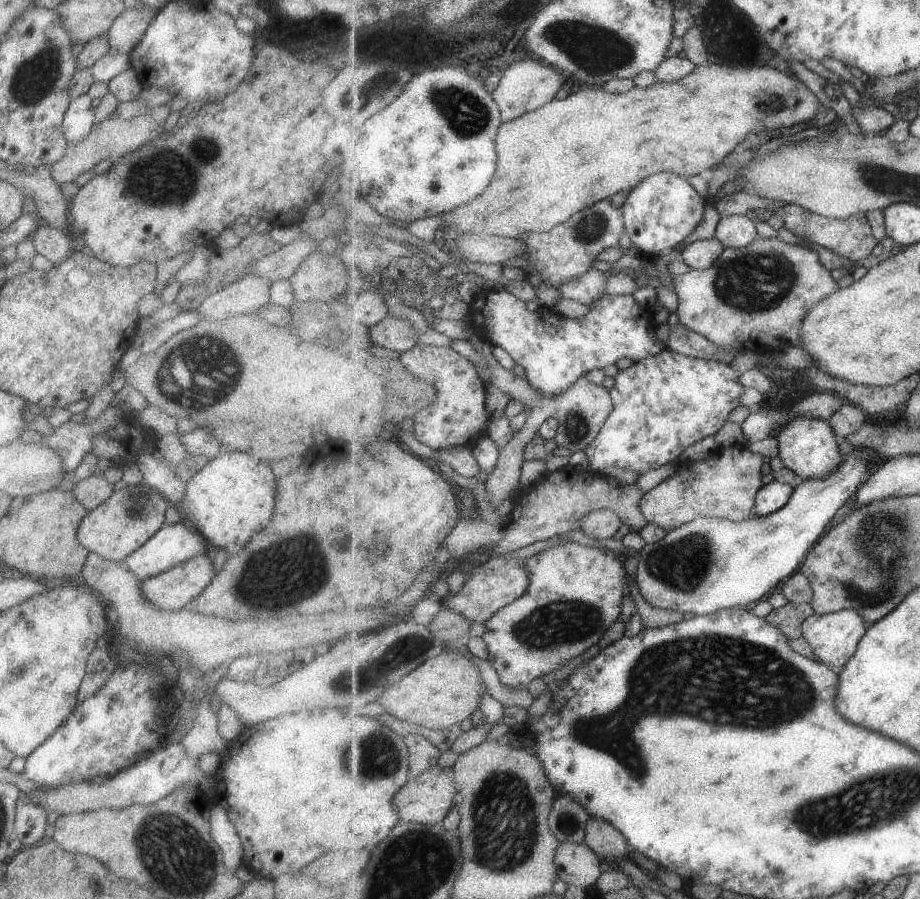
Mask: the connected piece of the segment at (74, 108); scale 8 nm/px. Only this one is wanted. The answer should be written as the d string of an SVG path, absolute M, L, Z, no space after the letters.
M87 94L70 99L67 110L61 121L61 132L67 143L77 142L85 138L89 131L96 126L94 120L94 108L91 107L91 99Z

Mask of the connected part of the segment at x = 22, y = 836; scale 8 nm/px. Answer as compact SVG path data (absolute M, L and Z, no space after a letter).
M21 791L15 803L14 838L21 842L22 847L32 847L43 839L45 830L45 810L33 804L25 791Z

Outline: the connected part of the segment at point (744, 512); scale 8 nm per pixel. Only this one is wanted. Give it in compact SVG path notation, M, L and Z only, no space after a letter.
M745 442L729 448L717 447L706 459L686 462L685 466L677 468L672 476L647 491L641 501L641 510L649 523L664 528L667 533L699 517L719 517L732 521L748 519L755 515L756 494L763 486L761 482L763 462L765 462L763 455L751 450Z

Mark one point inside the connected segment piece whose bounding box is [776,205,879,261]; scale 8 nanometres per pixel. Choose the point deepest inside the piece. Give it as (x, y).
(852, 238)

